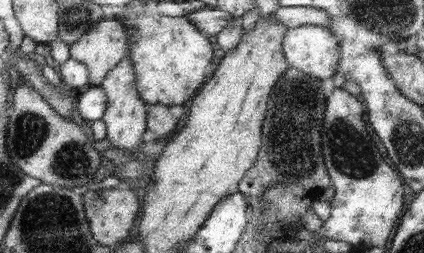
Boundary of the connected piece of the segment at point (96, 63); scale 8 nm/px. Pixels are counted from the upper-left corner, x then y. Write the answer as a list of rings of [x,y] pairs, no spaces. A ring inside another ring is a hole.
[[[117,18],[100,20],[69,46],[70,58],[85,63],[91,73],[91,86],[102,86],[106,76],[130,50],[126,24]]]

